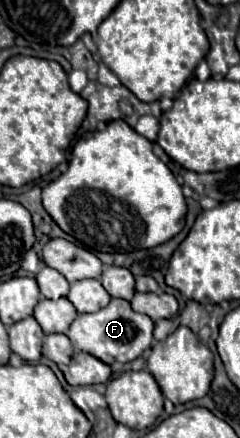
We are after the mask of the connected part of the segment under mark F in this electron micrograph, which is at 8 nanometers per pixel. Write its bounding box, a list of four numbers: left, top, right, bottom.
[67,298,153,364]

